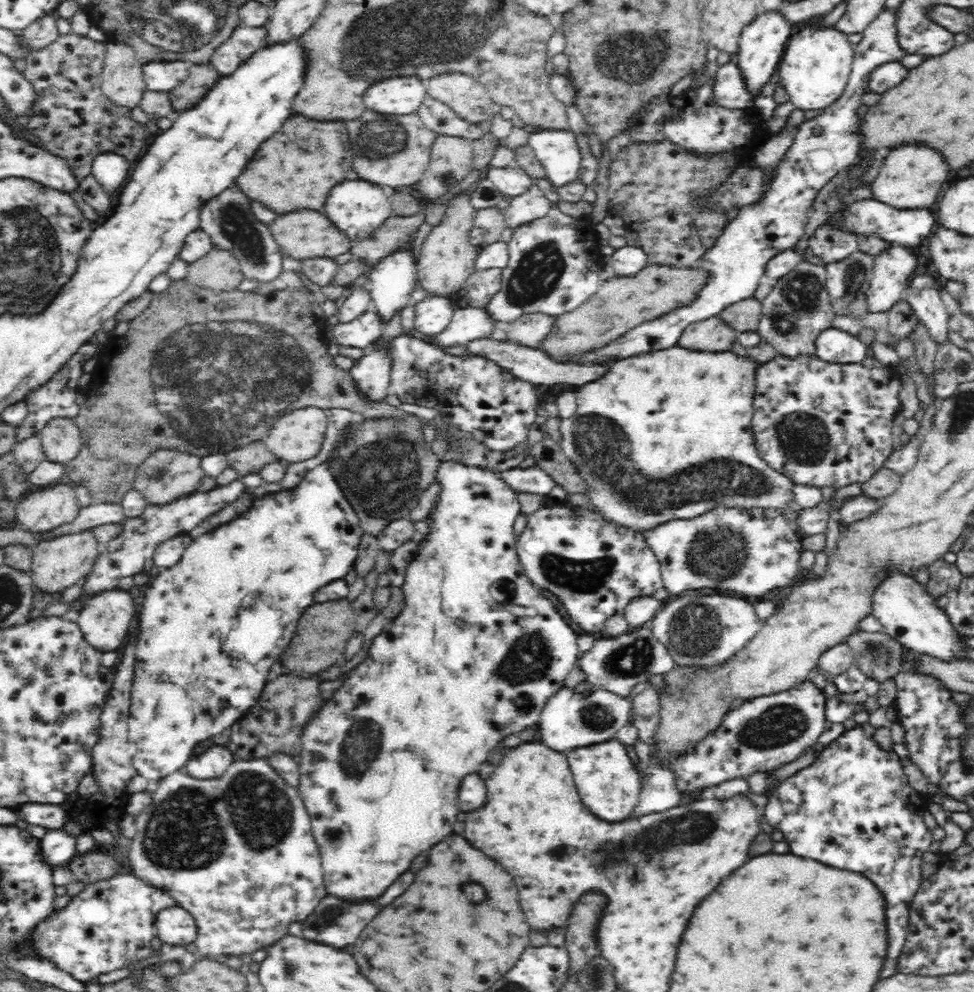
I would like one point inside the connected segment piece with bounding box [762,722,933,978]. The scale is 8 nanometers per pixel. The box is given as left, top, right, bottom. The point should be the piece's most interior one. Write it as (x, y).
(855, 794)

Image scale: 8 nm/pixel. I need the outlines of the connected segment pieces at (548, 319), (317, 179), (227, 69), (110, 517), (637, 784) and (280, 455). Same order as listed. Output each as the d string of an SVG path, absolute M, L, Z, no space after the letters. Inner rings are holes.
M543 312L526 313L514 322L502 327L502 332L507 334L506 340L520 343L522 346L540 349L546 336L550 334L556 316Z
M294 116L282 124L280 132L262 142L250 166L246 166L242 178L238 178L238 186L246 196L278 214L302 208L320 210L330 188L344 182L348 176L346 172L352 168L352 158L344 158L352 156L348 140L348 130L342 122L314 122L304 116ZM304 152L330 158L306 158Z
M240 25L234 29L230 39L216 48L208 64L214 67L219 76L228 77L245 60L264 48L267 38L266 27L246 27Z
M100 502L80 508L78 517L58 529L46 532L46 538L56 538L60 535L80 533L88 529L109 523L123 523L127 517L121 504L115 502Z
M608 739L608 742L602 742L598 746L594 744L594 746L570 750L566 756L580 792L580 798L584 806L590 808L592 814L608 822L618 822L631 816L634 806L639 803L642 778L620 741Z
M302 407L275 419L262 440L277 459L284 459L290 463L304 462L319 454L326 436L326 422L326 414L321 407Z

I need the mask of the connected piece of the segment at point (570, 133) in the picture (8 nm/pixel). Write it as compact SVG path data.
M534 129L527 144L556 188L578 179L580 149L573 130Z

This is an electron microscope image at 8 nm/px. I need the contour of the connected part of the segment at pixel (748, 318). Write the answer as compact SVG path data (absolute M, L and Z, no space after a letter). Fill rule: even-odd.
M750 297L729 306L717 316L724 319L738 332L757 332L762 313L762 303Z

